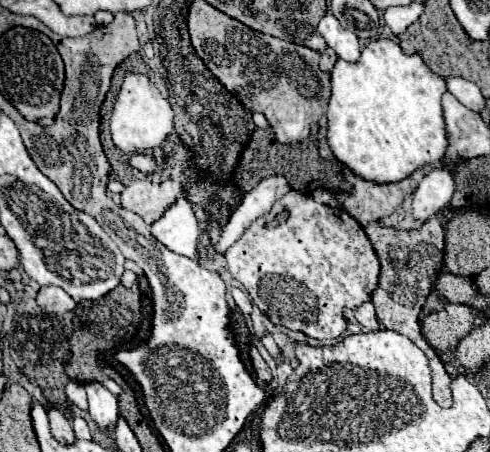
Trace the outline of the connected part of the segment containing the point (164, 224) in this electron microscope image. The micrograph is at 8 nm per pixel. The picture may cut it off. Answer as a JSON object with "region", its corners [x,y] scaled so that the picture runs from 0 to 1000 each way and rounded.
{"region":[[[369,434],[357,456],[333,473],[333,482],[308,496],[308,518],[357,562],[398,571],[406,504],[386,442]]]}

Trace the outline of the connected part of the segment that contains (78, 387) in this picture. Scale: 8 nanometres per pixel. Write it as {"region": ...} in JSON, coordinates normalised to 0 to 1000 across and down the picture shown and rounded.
{"region":[[[141,845],[141,850],[133,854],[133,872],[137,872],[137,881],[141,881],[149,894],[157,894],[165,907],[178,907],[178,876],[173,876],[169,850],[161,850],[161,845]]]}

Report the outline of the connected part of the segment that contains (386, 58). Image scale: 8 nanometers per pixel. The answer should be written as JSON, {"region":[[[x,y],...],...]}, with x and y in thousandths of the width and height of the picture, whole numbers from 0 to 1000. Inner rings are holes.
{"region":[[[757,88],[737,115],[729,137],[688,133],[676,155],[676,221],[667,239],[667,314],[704,367],[712,367],[737,394],[790,407],[814,403],[843,385],[851,372],[892,363],[904,354],[912,305],[900,243],[900,212],[912,204],[912,181],[880,164],[859,119],[827,119],[806,88]]]}

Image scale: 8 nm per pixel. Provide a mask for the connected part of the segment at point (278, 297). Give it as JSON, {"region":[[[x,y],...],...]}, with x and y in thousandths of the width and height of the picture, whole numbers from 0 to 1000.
{"region":[[[594,420],[594,425],[582,434],[582,442],[586,442],[586,456],[590,456],[590,460],[586,460],[586,473],[590,473],[586,487],[573,491],[569,500],[512,500],[512,504],[504,504],[504,509],[496,513],[496,522],[492,522],[476,544],[463,549],[463,558],[459,558],[463,593],[467,593],[471,611],[476,611],[480,619],[488,619],[488,624],[504,637],[504,646],[508,646],[512,659],[516,659],[516,668],[533,681],[537,695],[545,695],[545,699],[553,704],[553,712],[573,717],[573,721],[582,721],[582,726],[590,726],[590,730],[622,735],[627,743],[647,748],[647,752],[676,752],[676,748],[688,748],[688,743],[696,743],[700,730],[704,730],[704,708],[700,708],[700,695],[696,695],[700,681],[724,681],[724,677],[733,677],[733,673],[757,664],[757,650],[761,650],[761,642],[765,642],[765,633],[769,633],[773,575],[769,575],[769,566],[765,566],[765,558],[761,558],[761,544],[757,544],[749,518],[741,513],[741,504],[729,496],[724,482],[712,482],[712,473],[708,473],[700,460],[676,460],[676,456],[663,456],[663,451],[647,451],[631,429],[618,429],[618,425],[606,425],[606,420]]]}

